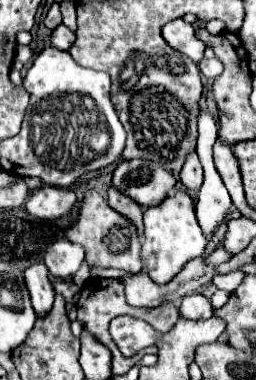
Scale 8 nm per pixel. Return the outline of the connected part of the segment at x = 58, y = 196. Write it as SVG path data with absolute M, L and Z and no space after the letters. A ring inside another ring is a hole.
M43 185L31 191L25 207L37 219L57 219L57 217L67 215L71 207L75 205L75 201L77 197L71 189Z

